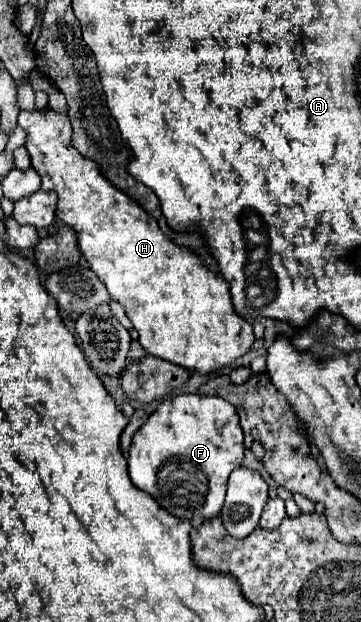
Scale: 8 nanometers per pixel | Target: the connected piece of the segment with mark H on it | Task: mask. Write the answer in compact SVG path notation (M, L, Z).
M50 108L20 110L18 126L26 130L24 146L32 158L32 168L42 178L42 190L54 190L58 194L56 216L76 232L78 248L88 260L90 270L106 284L110 298L122 304L126 316L140 334L138 340L142 348L148 354L206 374L232 364L252 348L256 340L252 324L234 312L228 282L220 274L212 272L198 254L164 236L156 218L148 216L148 212L122 190L114 188L108 178L104 178L100 164L84 158L72 146L72 126L66 114L58 114Z

